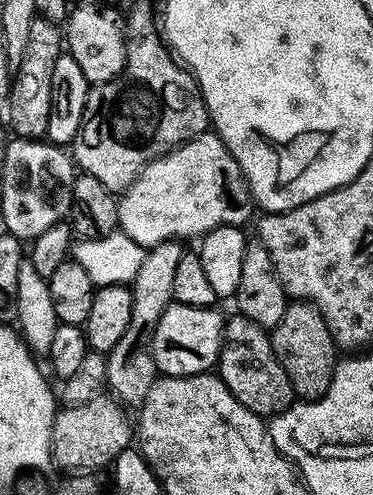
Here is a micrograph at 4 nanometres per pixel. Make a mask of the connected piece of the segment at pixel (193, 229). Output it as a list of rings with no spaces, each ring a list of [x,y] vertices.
[[[207,132],[199,134],[197,138],[185,142],[182,146],[177,146],[174,150],[169,150],[163,158],[149,162],[138,173],[134,183],[121,191],[118,198],[118,224],[121,233],[136,240],[136,244],[149,248],[159,246],[161,242],[194,237],[197,239],[217,226],[245,227],[250,218],[250,210],[252,211],[250,189],[240,164],[236,164],[236,160],[217,134]]]

